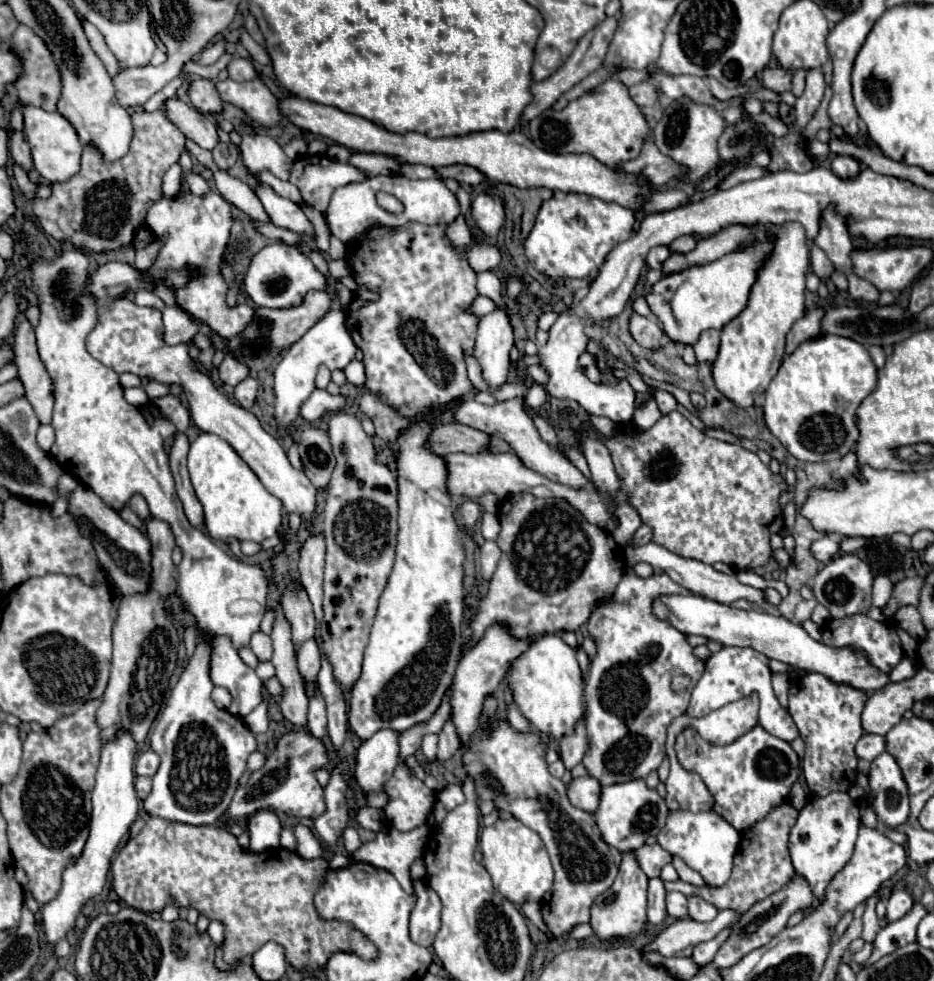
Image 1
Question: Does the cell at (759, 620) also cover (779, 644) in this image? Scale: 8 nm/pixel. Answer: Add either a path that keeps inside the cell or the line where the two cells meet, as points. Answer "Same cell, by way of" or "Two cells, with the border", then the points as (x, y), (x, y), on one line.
Same cell, by way of (778, 645)

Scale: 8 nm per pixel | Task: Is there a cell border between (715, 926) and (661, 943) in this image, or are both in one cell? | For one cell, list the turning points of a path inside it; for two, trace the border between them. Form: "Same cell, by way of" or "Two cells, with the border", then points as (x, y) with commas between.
Same cell, by way of (689, 934)

